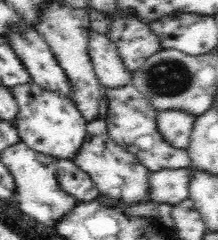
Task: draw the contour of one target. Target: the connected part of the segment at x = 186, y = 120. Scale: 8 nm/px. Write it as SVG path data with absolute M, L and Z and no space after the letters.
M168 108L160 111L157 122L161 133L169 143L186 149L190 143L197 117L197 115L180 108Z

